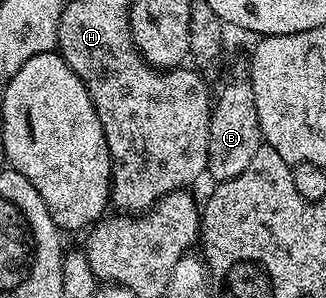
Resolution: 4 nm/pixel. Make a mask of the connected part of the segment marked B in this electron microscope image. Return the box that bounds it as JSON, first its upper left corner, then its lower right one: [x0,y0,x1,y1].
[206,79,264,182]

